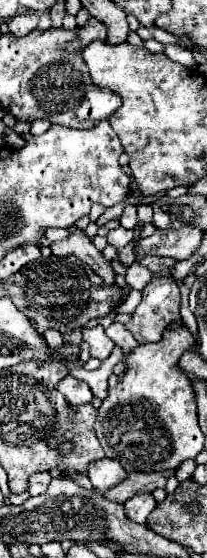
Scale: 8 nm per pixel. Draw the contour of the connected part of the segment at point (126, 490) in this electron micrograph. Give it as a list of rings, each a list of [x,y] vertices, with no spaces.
[[[168,471],[164,475],[158,475],[158,473],[130,473],[120,485],[114,485],[112,489],[100,493],[100,489],[94,489],[94,493],[98,495],[104,495],[104,499],[108,501],[128,501],[130,497],[134,497],[136,493],[150,493],[154,491],[156,487],[164,487],[166,485],[166,479],[172,475],[174,471]]]

